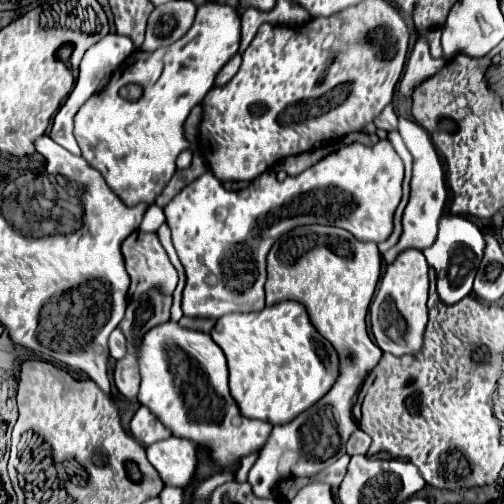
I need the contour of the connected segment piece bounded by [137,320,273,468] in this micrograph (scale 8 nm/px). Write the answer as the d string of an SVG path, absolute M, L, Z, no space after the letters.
M173 320L151 328L151 332L143 336L143 344L139 348L139 372L141 372L141 388L137 396L139 402L147 406L159 420L163 420L163 424L167 424L173 436L187 438L193 440L195 444L207 446L211 450L213 462L221 468L229 468L237 464L243 456L259 452L265 446L267 438L271 436L273 426L269 422L249 420L239 412L227 386L225 354L205 332L181 328Z

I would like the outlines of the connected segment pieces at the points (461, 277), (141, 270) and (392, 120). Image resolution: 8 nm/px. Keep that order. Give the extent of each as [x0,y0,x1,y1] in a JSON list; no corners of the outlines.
[[423,214,485,304],[123,232,177,298],[375,104,397,130]]

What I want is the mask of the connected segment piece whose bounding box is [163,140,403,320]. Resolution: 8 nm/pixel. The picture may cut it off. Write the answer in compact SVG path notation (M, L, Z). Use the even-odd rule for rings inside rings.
M379 140L375 146L349 144L327 154L315 166L307 168L299 176L287 176L283 182L277 180L275 170L267 170L253 180L249 188L239 192L229 192L223 184L205 172L189 186L185 186L163 210L167 224L173 232L173 246L187 274L187 284L183 290L183 314L201 318L221 318L229 312L259 312L265 306L265 256L279 236L291 228L303 224L331 224L351 232L363 242L383 242L393 230L393 214L401 202L401 182L403 182L403 162L399 154L391 148L389 140ZM213 272L219 280L215 288L205 284L205 276Z

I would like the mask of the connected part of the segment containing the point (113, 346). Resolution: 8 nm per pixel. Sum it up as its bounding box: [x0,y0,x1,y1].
[109,328,127,360]

